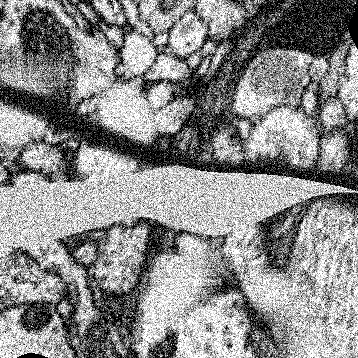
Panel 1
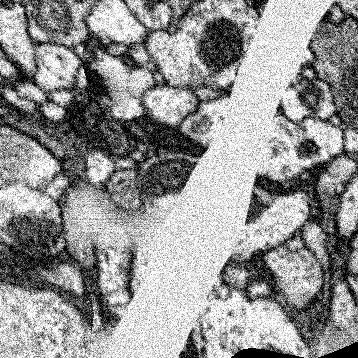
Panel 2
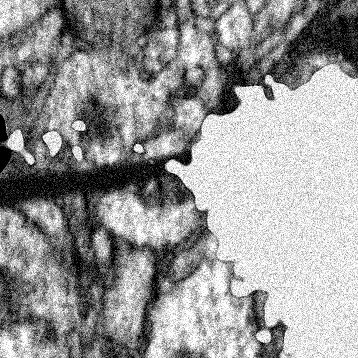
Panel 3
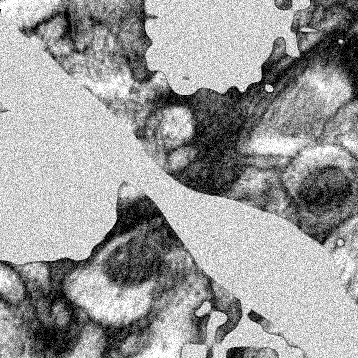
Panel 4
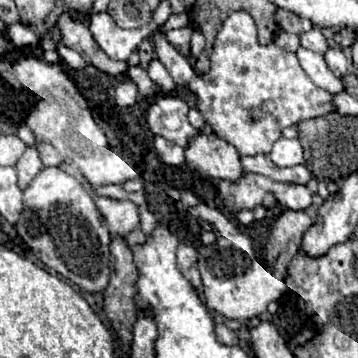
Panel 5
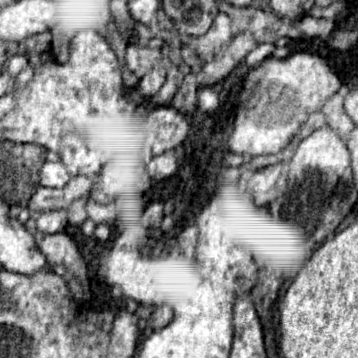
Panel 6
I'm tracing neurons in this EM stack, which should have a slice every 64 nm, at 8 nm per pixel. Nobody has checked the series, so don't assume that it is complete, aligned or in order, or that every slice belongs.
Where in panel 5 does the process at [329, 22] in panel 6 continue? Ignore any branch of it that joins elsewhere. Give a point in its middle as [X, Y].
[19, 33]

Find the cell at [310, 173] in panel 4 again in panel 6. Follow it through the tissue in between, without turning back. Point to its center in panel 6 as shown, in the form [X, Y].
[320, 192]

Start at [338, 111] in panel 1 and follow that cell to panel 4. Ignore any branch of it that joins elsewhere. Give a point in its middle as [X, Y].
[353, 143]

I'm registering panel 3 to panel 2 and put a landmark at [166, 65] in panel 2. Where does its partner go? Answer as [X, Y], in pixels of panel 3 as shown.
[161, 108]

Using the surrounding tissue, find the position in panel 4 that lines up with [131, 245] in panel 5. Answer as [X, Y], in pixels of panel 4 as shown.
[266, 200]

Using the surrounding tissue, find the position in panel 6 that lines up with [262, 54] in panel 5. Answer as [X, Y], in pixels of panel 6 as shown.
[68, 73]

